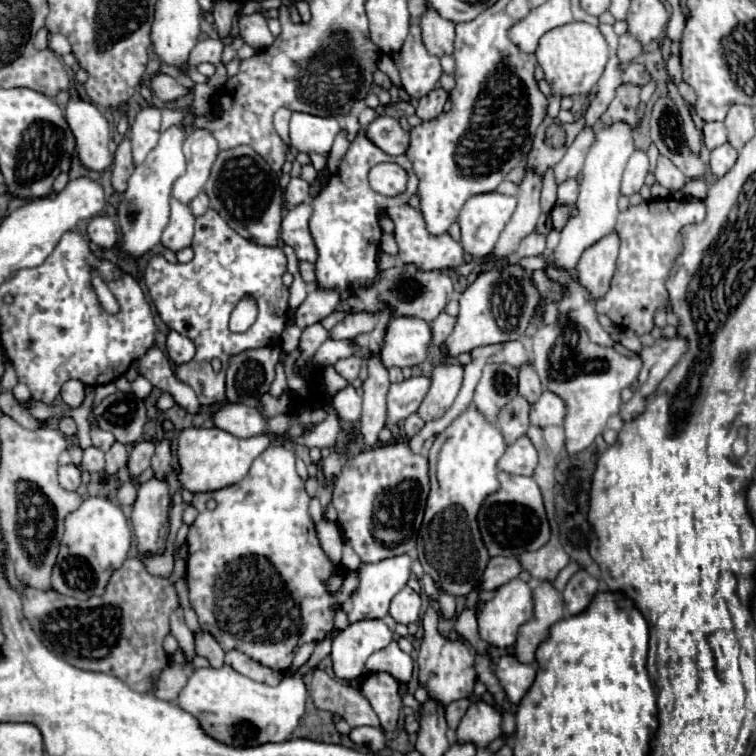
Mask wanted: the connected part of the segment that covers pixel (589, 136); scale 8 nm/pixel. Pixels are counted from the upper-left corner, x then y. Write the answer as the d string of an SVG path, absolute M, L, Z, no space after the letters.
M583 128L579 132L579 136L575 138L575 142L567 148L565 156L561 158L561 162L555 166L555 182L561 184L565 182L567 178L577 178L579 172L583 170L583 164L585 164L585 156L587 156L587 150L591 146L591 140L593 140L593 130L591 128Z

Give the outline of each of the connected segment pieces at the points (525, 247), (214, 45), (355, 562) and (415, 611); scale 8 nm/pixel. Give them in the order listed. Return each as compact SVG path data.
M531 232L529 236L525 236L517 248L517 256L519 258L527 258L527 256L539 256L545 250L545 236Z
M203 38L197 46L195 46L195 52L191 52L191 68L195 68L197 64L201 62L219 62L221 58L221 52L223 52L223 42L219 38Z
M349 544L343 546L343 560L341 560L341 566L343 566L345 570L357 570L357 568L361 566L359 556L353 552L353 548L351 548Z
M405 586L391 600L389 614L393 616L395 622L411 624L411 622L417 622L419 620L419 616L421 616L421 604L423 604L421 602L421 594L417 594L413 588Z

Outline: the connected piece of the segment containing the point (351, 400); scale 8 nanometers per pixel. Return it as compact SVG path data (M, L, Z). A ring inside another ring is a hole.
M347 384L343 390L339 390L333 396L333 408L335 408L335 412L341 420L347 420L347 422L359 420L359 416L361 416L361 398L359 398L357 390L351 384Z

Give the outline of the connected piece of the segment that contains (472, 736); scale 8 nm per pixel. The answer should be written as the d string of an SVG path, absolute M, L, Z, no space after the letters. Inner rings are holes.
M473 702L457 728L457 740L471 740L479 748L485 748L501 734L501 712L489 702Z

